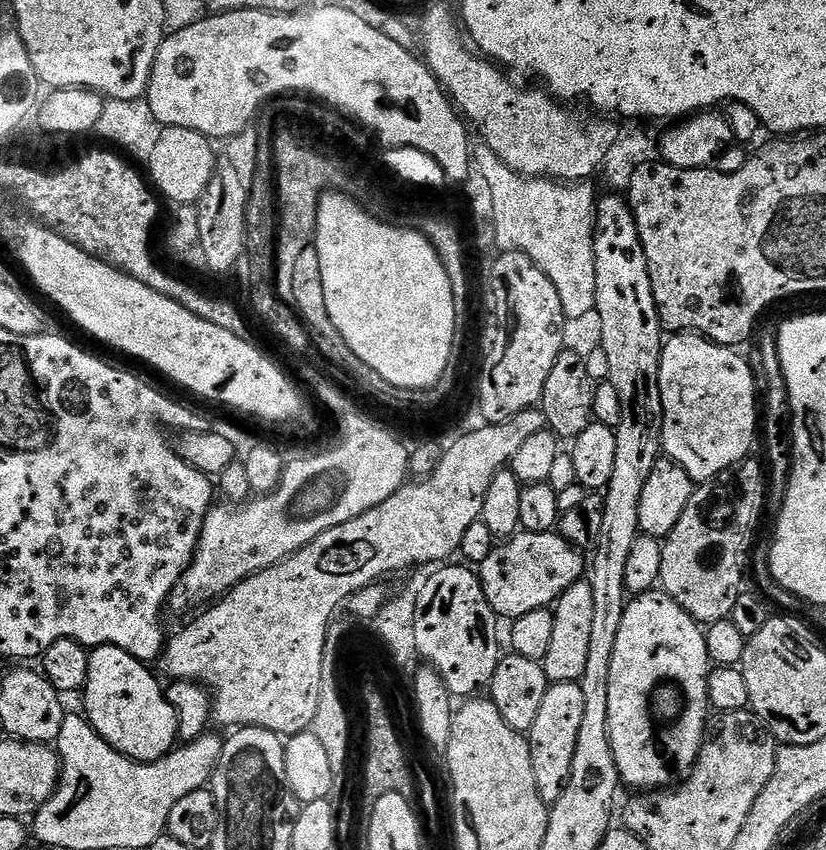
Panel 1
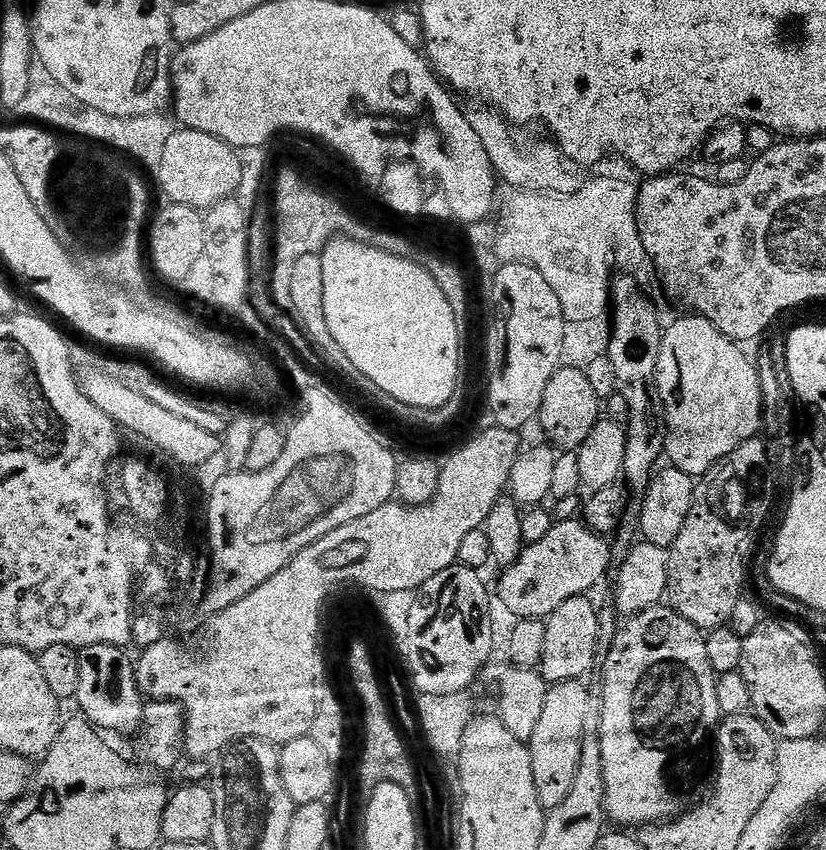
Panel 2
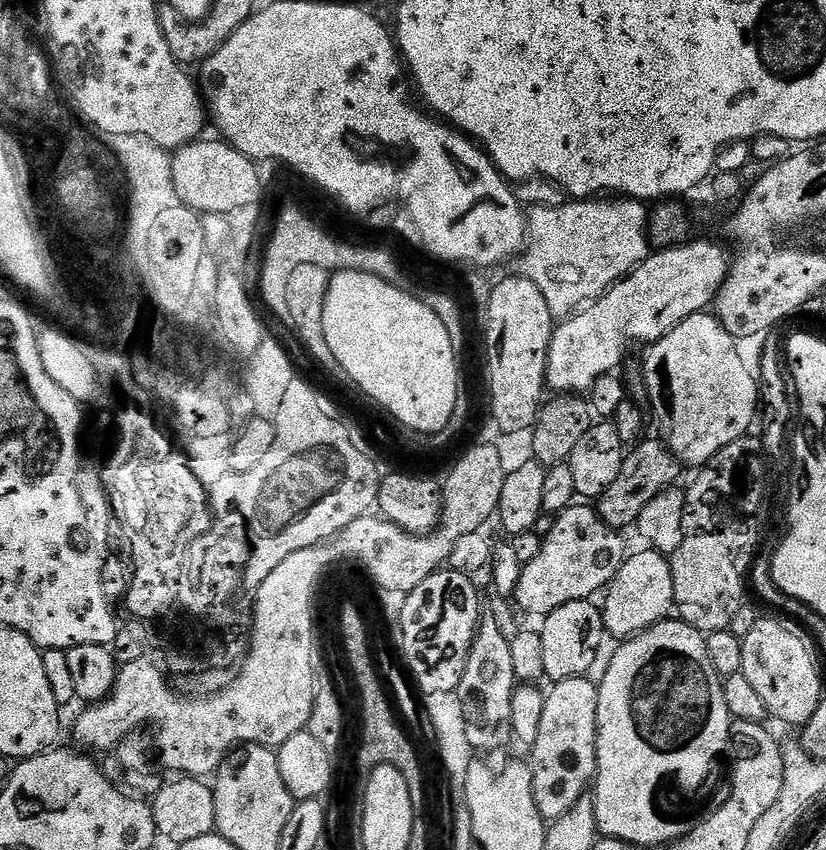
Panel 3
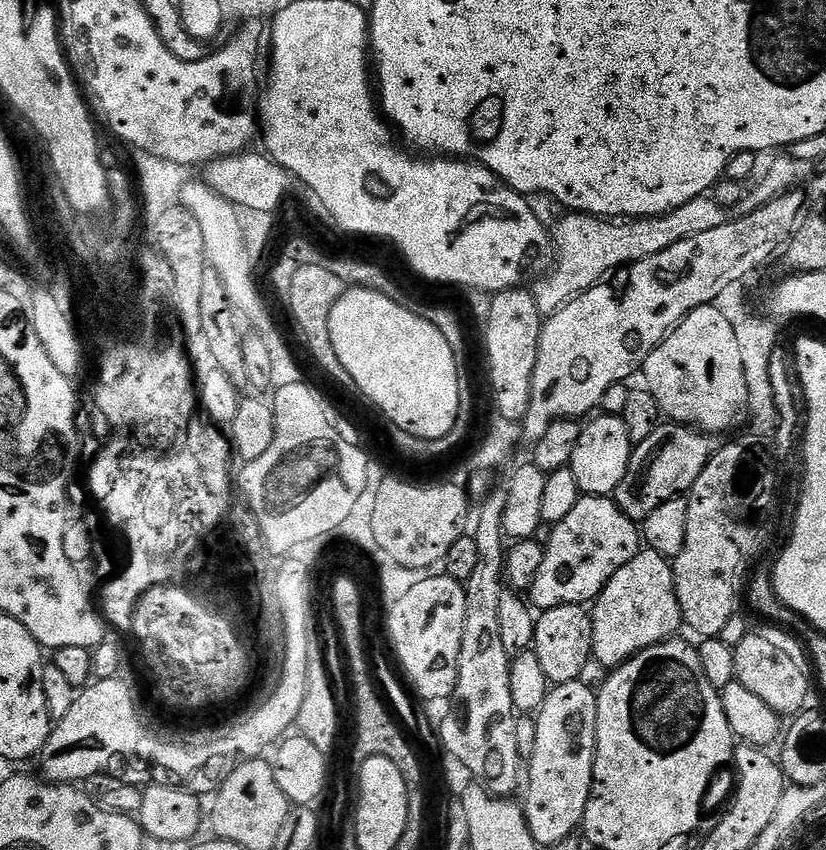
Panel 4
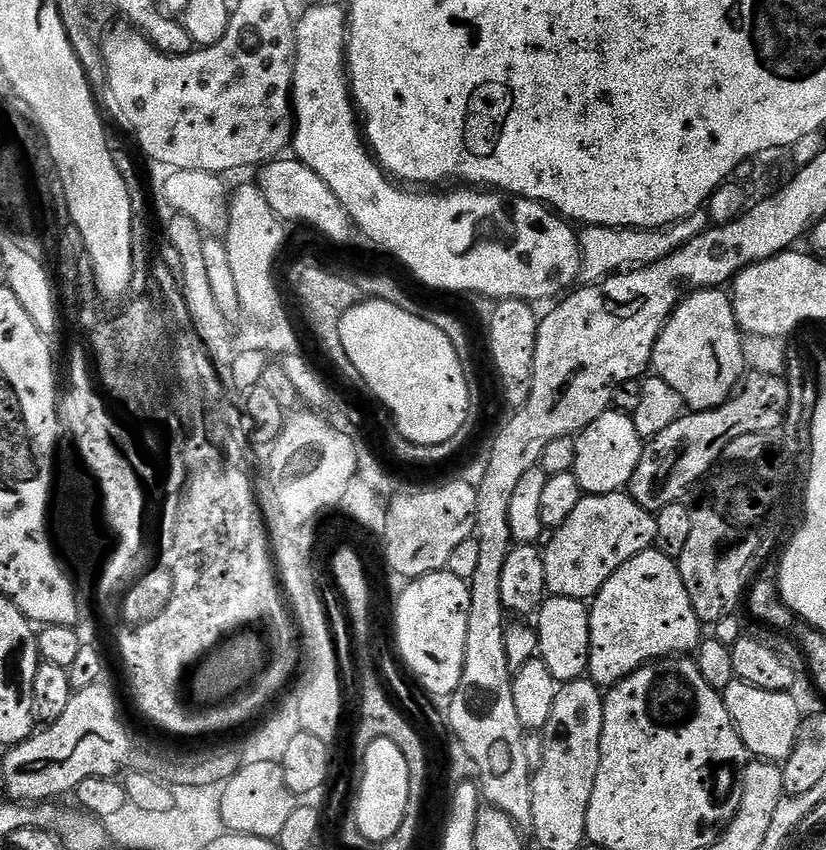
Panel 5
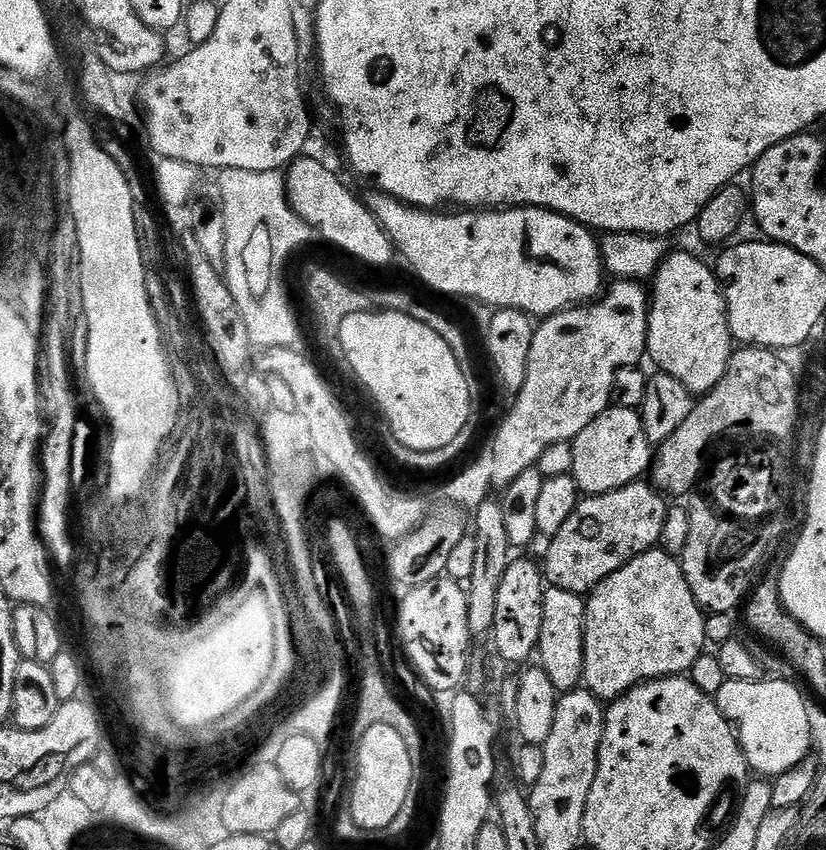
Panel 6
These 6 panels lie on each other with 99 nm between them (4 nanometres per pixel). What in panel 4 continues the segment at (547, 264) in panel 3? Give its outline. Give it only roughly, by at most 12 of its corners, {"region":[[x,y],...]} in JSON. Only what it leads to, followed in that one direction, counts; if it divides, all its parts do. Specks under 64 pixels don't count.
{"region":[[780,154],[729,209],[705,194],[664,216],[564,214],[531,289],[553,316],[609,274],[791,192]]}

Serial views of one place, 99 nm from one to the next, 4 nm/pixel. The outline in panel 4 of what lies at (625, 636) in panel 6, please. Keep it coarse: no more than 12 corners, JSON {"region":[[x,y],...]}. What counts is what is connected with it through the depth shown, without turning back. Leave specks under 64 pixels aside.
{"region":[[641,550],[594,601],[608,670],[682,628],[669,557]]}

